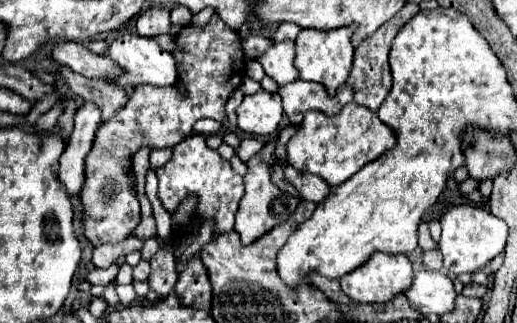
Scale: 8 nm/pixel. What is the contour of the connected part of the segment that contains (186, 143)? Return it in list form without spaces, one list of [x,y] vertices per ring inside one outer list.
[[[193,133],[185,137],[181,143],[177,143],[173,147],[171,159],[157,169],[157,177],[159,177],[159,199],[169,213],[173,213],[187,195],[195,193],[199,195],[195,215],[201,221],[213,217],[215,219],[213,233],[225,233],[233,229],[239,199],[243,197],[243,177],[231,169],[227,159],[223,159],[215,149],[207,147],[205,135]]]

